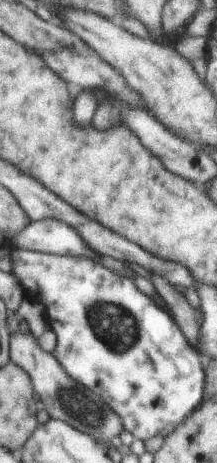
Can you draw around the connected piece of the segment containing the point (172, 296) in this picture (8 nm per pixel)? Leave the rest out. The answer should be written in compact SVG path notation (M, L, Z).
M152 273L149 280L154 286L156 293L166 303L166 307L170 308L174 319L177 320L182 335L185 336L186 340L190 341L190 347L194 347L196 352L198 352L198 331L200 331L198 312L186 302L186 298L183 295L180 295L162 277Z

